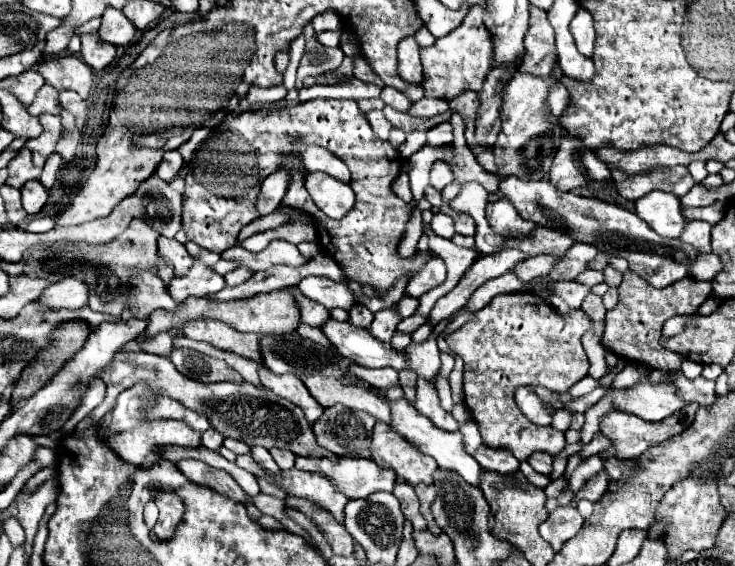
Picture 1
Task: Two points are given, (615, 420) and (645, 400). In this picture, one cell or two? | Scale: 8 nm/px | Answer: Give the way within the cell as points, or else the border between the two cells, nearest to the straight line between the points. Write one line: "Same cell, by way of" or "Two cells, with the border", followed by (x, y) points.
Two cells, with the border (617, 410), (636, 415), (636, 417), (644, 419), (644, 421), (656, 422), (673, 415), (676, 411), (682, 409), (685, 404)

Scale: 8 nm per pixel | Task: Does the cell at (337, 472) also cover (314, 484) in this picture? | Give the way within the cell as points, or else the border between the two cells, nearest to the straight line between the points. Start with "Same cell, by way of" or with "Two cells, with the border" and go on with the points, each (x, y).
Two cells, with the border (295, 466), (296, 469), (307, 471), (311, 474), (323, 475), (323, 478), (328, 478), (331, 486), (334, 486), (335, 490), (343, 493), (349, 500)

